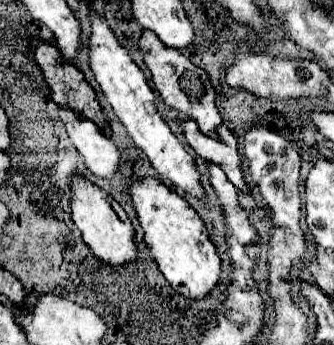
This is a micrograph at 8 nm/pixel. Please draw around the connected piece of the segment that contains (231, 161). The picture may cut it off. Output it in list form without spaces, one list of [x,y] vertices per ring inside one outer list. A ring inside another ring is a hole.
[[[184,121],[180,123],[180,131],[186,139],[186,143],[206,161],[214,161],[220,169],[224,169],[226,177],[230,179],[230,183],[234,183],[236,189],[240,191],[250,191],[244,177],[242,177],[242,169],[240,169],[240,155],[238,155],[238,143],[234,139],[234,135],[228,131],[226,125],[218,125],[216,133],[218,139],[204,135],[196,121]]]

